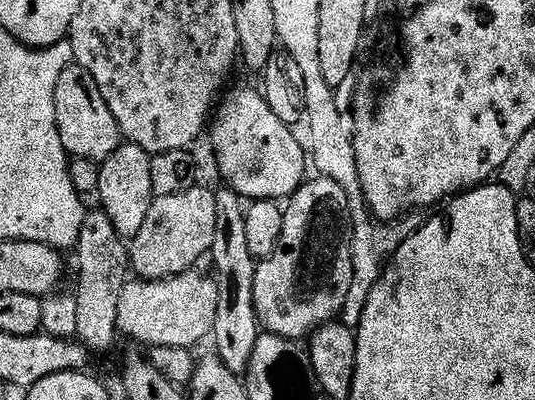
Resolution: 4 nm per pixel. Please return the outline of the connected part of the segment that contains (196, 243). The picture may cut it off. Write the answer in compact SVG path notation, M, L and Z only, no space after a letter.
M194 187L181 191L180 194L156 197L149 207L149 215L145 215L145 223L141 231L130 238L129 265L136 278L144 281L164 281L167 277L176 277L179 273L194 270L199 260L206 258L211 252L213 231L217 225L217 209L215 207L215 193L212 190Z

